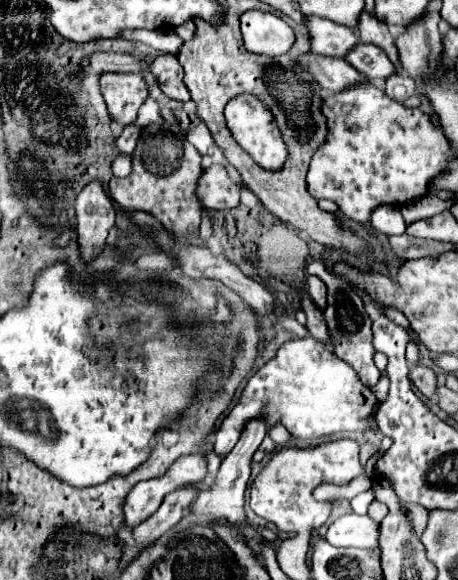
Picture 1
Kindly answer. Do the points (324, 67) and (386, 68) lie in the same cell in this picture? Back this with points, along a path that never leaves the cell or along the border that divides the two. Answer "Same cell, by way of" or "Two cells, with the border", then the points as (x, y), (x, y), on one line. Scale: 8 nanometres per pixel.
Two cells, with the border (346, 59), (355, 70), (364, 74), (370, 80), (370, 83)

